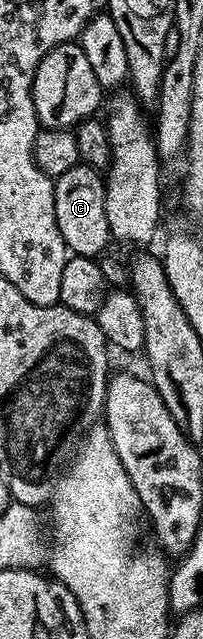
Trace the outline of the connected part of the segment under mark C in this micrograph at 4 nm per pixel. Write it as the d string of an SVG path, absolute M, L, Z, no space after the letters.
M85 163L73 165L71 169L64 171L64 175L60 175L54 181L56 223L60 227L60 235L71 254L97 258L107 252L106 244L111 244L112 238L108 219L104 215L105 198L103 174L92 165Z

